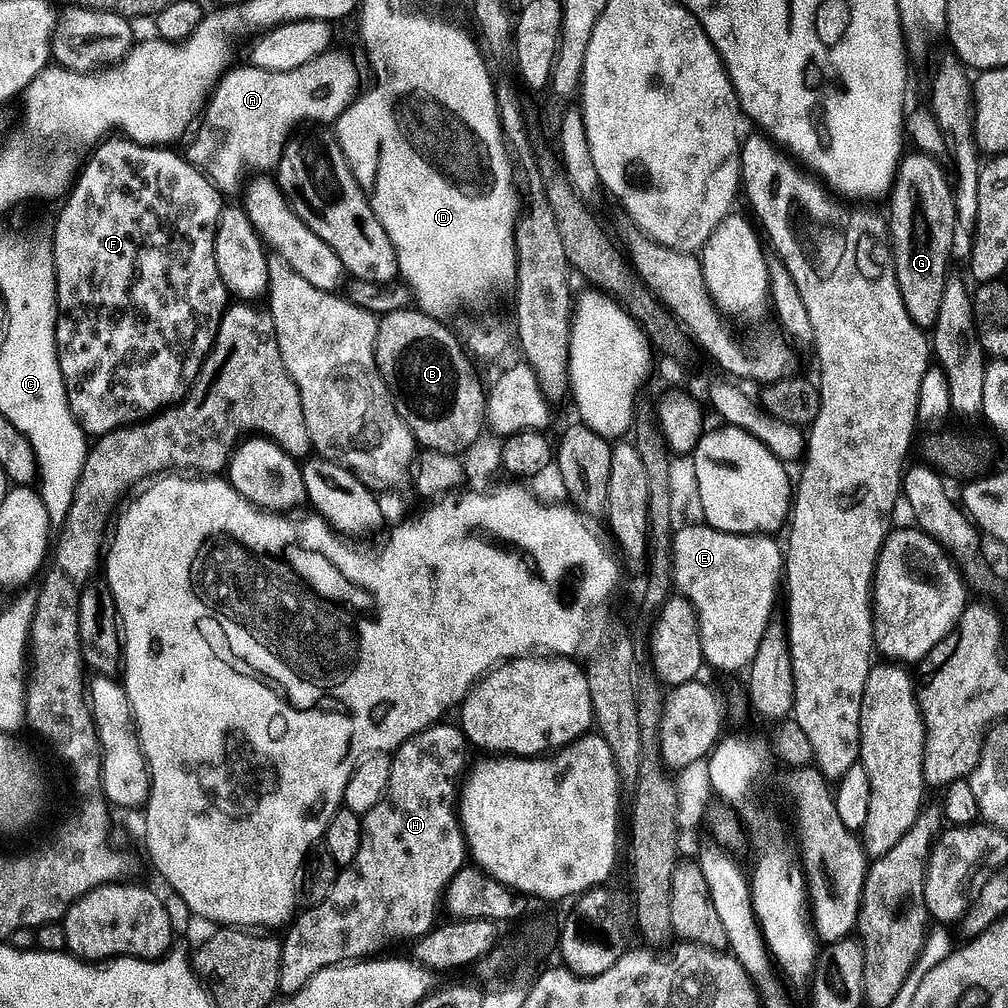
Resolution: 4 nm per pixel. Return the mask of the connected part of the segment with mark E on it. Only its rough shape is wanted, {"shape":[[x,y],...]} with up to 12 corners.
{"shape":[[676,528],[675,591],[705,665],[752,667],[786,556],[768,534]]}

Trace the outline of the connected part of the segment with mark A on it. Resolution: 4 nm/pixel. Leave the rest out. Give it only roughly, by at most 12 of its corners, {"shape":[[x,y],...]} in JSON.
{"shape":[[337,50],[289,72],[231,67],[188,159],[221,193],[275,173],[299,124],[358,98]]}

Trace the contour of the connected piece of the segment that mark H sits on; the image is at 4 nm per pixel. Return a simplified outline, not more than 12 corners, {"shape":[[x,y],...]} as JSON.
{"shape":[[459,727],[396,749],[358,858],[283,937],[281,993],[437,927],[470,856]]}

